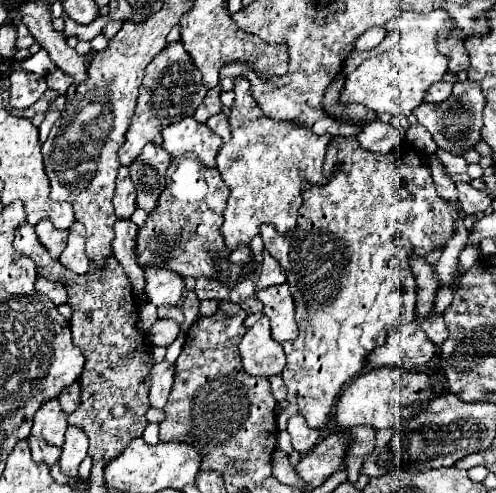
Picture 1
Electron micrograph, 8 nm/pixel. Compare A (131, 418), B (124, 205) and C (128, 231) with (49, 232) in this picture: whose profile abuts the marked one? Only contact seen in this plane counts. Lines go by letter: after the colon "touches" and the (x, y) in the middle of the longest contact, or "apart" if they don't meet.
A: touches (43, 245)
B: apart
C: apart

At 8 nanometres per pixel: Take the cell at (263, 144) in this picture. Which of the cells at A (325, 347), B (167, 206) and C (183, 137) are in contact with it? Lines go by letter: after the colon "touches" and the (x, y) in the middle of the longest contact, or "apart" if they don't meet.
A: touches (297, 213)
B: touches (222, 222)
C: touches (217, 154)

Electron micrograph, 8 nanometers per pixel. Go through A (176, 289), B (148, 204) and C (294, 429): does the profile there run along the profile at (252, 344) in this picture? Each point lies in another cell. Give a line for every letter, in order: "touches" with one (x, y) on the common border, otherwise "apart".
A: apart
B: apart
C: apart

